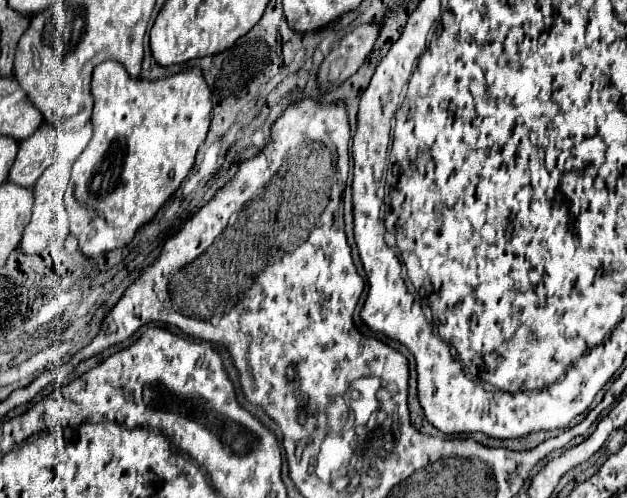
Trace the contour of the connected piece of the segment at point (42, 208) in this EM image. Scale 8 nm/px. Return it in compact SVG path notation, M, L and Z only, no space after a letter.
M55 162L37 180L37 184L33 188L33 192L35 192L33 218L25 226L25 232L23 232L23 238L21 238L21 244L19 244L19 248L25 254L39 254L53 238L57 238L57 236L65 238L69 234L67 212L63 208L63 194L65 194L65 188L69 184L69 176L71 176L71 164L69 162Z

